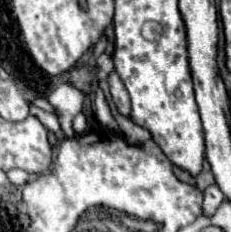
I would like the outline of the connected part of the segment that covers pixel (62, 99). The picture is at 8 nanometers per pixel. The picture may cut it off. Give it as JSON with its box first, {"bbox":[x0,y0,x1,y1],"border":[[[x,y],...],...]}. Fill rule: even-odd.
{"bbox":[47,82,83,136],"border":[[[61,82],[49,94],[47,100],[55,106],[59,122],[61,122],[61,128],[65,130],[65,134],[73,136],[71,122],[73,122],[73,116],[79,114],[81,108],[83,108],[83,92],[79,88],[75,88],[71,82]]]}

